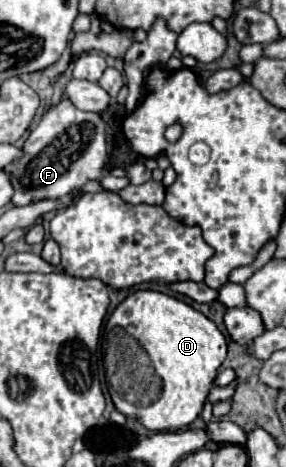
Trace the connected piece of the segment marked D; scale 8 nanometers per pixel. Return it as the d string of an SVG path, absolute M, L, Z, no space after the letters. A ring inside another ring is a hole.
M159 291L131 293L129 297L125 297L125 301L117 305L113 315L109 317L109 323L123 327L139 341L163 381L163 391L159 399L149 407L131 405L115 393L113 403L117 411L127 417L135 417L143 423L143 427L151 431L179 431L195 421L203 409L217 369L227 355L227 343L217 325L209 321L203 313L195 311L191 305Z

